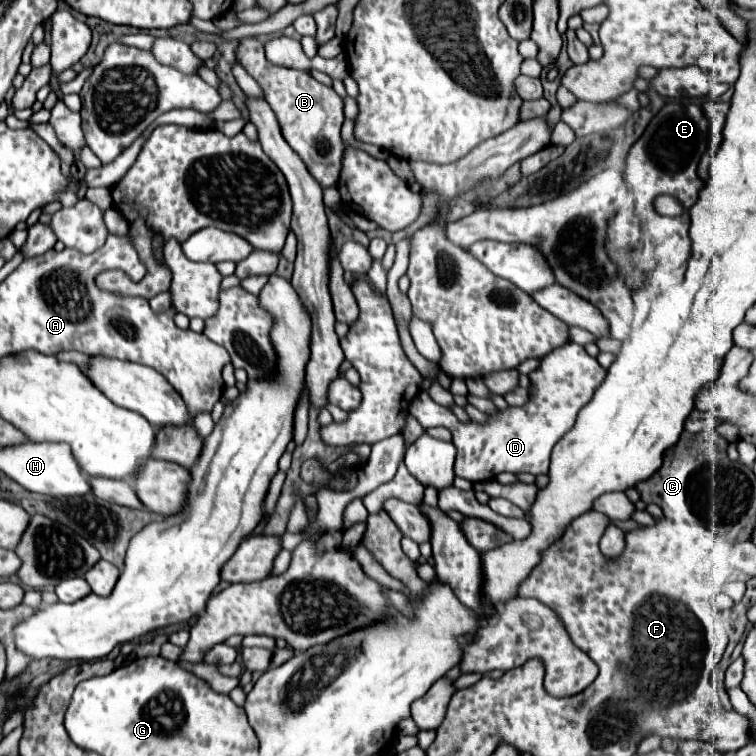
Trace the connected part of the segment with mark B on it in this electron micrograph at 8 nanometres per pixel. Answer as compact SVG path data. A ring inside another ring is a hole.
M241 38L235 50L237 62L257 80L263 90L265 100L277 114L283 138L287 144L301 156L311 176L321 186L335 186L341 172L341 158L343 158L343 142L341 142L341 124L343 124L343 100L337 96L333 88L323 86L305 70L291 70L281 68L265 60L263 42L257 38Z

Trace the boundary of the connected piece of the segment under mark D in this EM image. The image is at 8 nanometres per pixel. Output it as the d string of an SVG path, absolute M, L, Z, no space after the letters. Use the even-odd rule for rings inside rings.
M569 342L545 358L539 360L539 368L529 374L529 402L523 406L509 406L489 416L485 424L479 422L461 422L449 408L431 400L427 392L419 392L409 412L421 422L423 428L445 426L457 448L455 476L461 476L469 482L487 482L495 480L501 472L529 472L529 474L547 474L551 450L557 440L569 432L575 424L579 410L593 398L597 386L607 376L607 370L591 358L583 346Z

